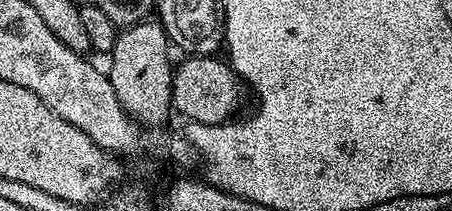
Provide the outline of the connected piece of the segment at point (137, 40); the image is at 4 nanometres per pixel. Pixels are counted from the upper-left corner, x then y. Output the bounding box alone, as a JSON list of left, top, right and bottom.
[108,19,175,127]

